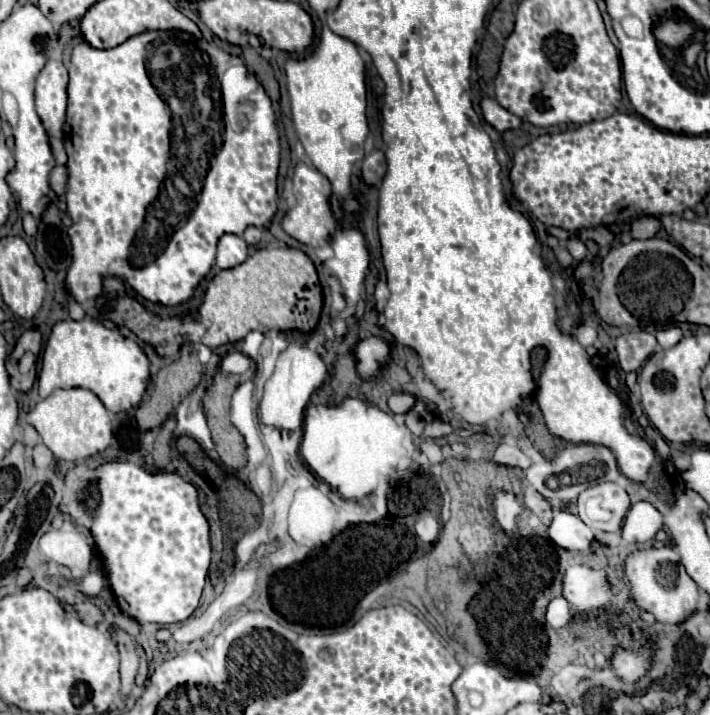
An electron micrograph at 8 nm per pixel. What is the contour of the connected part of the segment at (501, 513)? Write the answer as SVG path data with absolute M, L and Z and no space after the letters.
M498 492L494 496L494 518L504 532L512 534L516 530L516 516L522 512L522 504L512 492Z

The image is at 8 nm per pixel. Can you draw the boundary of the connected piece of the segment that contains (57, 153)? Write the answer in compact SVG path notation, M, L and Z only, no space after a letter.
M50 137L49 143L50 143L50 146L52 144L52 153L55 157L56 163L65 165L68 160L68 156L64 147L63 140Z

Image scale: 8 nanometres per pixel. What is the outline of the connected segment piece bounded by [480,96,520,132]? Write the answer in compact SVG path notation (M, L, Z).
M484 96L482 102L480 102L480 110L482 110L482 116L488 124L492 124L498 132L504 132L504 130L510 130L510 128L518 128L520 126L520 118L510 114L508 110L504 110L496 100Z

